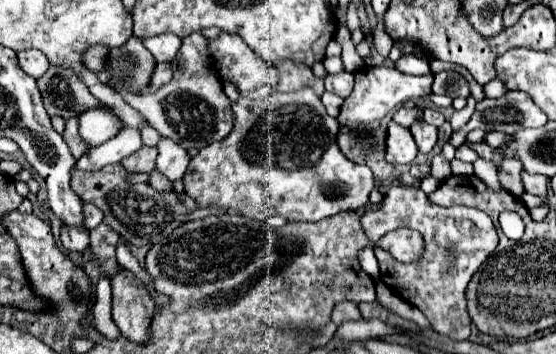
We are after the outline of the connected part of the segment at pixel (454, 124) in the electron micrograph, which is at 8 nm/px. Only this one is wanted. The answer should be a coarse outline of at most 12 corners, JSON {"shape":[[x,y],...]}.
{"shape":[[469,96],[467,106],[451,116],[451,128],[456,132],[465,126],[475,110],[475,100]]}

